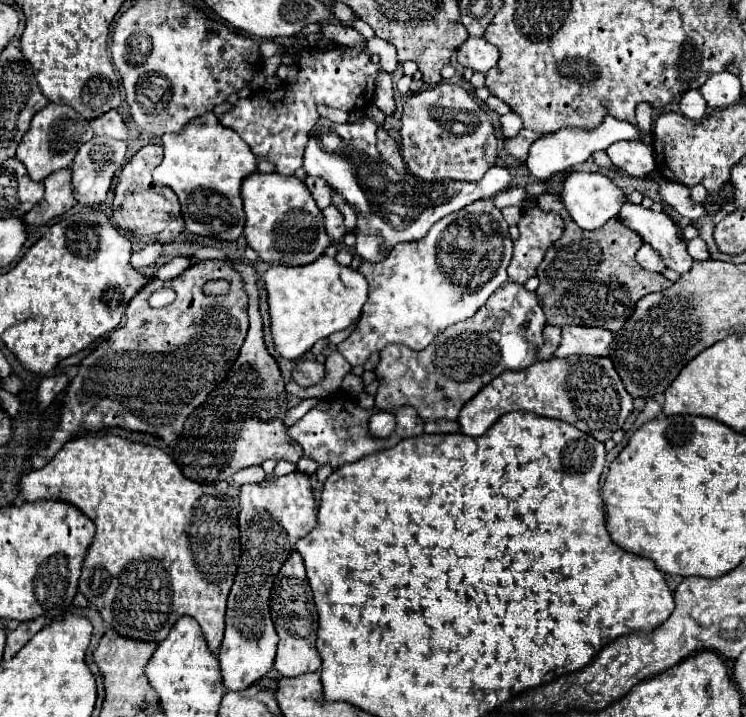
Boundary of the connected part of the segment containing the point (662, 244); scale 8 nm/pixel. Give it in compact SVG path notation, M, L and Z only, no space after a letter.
M629 201L621 207L619 219L623 225L629 225L649 243L663 259L667 269L677 273L687 273L691 269L693 257L687 253L687 241L681 239L679 227L665 213L655 213L641 205L631 205Z

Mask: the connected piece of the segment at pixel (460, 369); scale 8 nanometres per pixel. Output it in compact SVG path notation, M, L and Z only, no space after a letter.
M507 279L475 317L451 325L437 335L427 349L413 351L405 345L387 345L381 349L381 361L375 369L381 381L375 405L379 409L411 405L419 409L423 421L455 421L461 407L497 375L507 369L519 371L535 363L537 351L543 345L543 327L545 313L539 307L537 295Z

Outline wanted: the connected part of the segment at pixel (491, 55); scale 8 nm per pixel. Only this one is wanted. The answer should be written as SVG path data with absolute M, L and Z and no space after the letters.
M469 37L457 49L457 61L461 67L469 67L479 73L487 73L491 67L497 65L499 53L495 45L489 45L483 37Z

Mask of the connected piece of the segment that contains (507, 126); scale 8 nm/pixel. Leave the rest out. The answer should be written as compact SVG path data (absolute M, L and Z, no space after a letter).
M507 113L507 115L503 115L501 119L499 119L499 127L501 127L501 133L505 135L505 137L515 137L517 133L519 133L519 129L521 129L521 119L519 119L519 115L515 115L515 113Z

